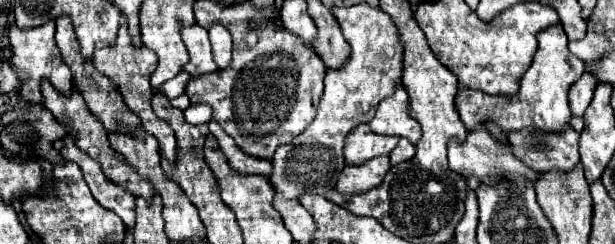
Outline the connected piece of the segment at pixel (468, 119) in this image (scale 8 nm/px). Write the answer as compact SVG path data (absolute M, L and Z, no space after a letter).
M552 26L538 34L538 50L532 58L530 68L520 80L520 92L516 98L496 98L480 90L460 90L456 96L456 108L464 126L472 132L480 124L496 124L504 134L518 132L522 128L536 128L542 132L564 134L570 124L572 112L568 102L568 90L586 72L586 64L570 54L568 38L562 26Z

